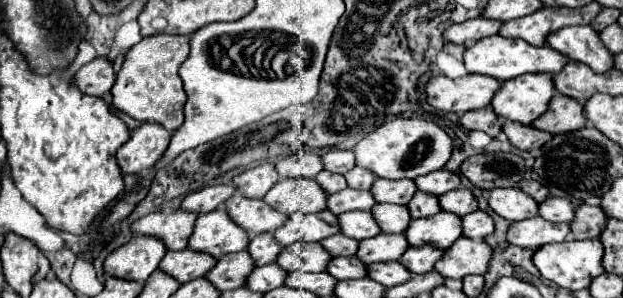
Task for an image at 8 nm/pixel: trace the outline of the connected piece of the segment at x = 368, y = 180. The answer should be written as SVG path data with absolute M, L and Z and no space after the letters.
M353 167L351 171L345 173L347 185L353 189L371 189L375 183L375 175L371 175L371 171L367 171L365 167Z

